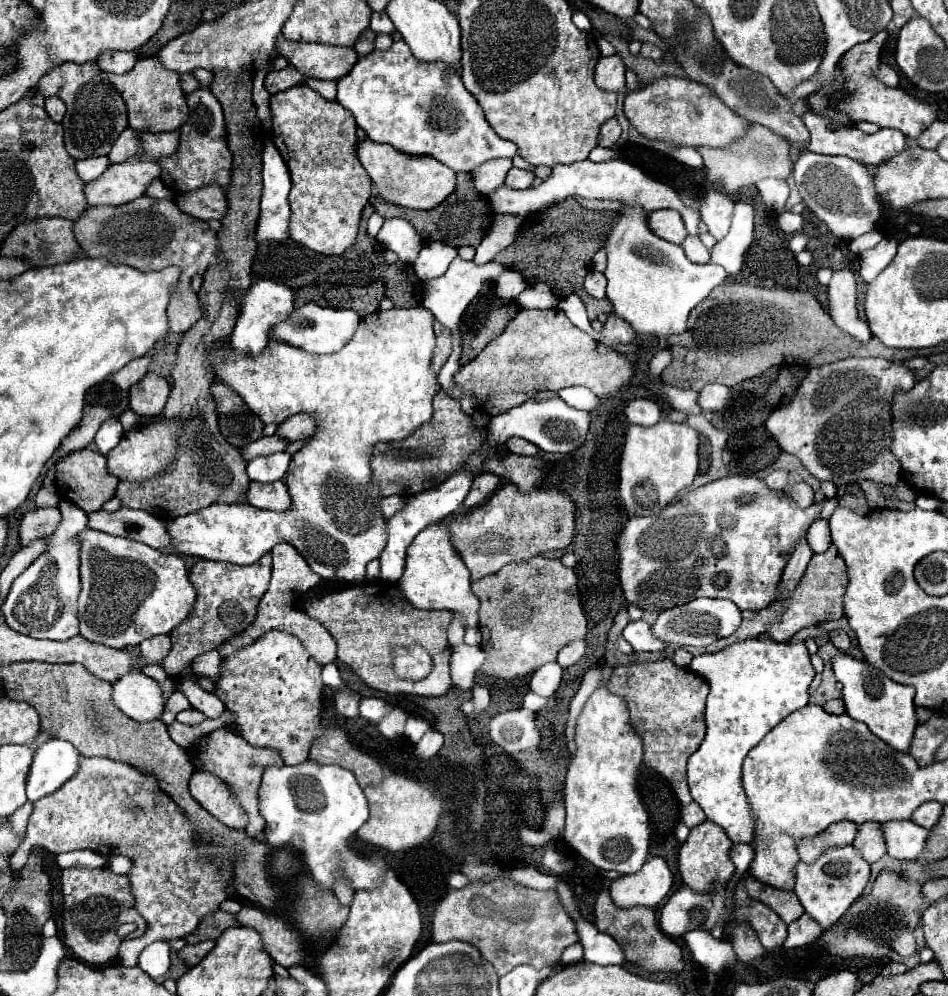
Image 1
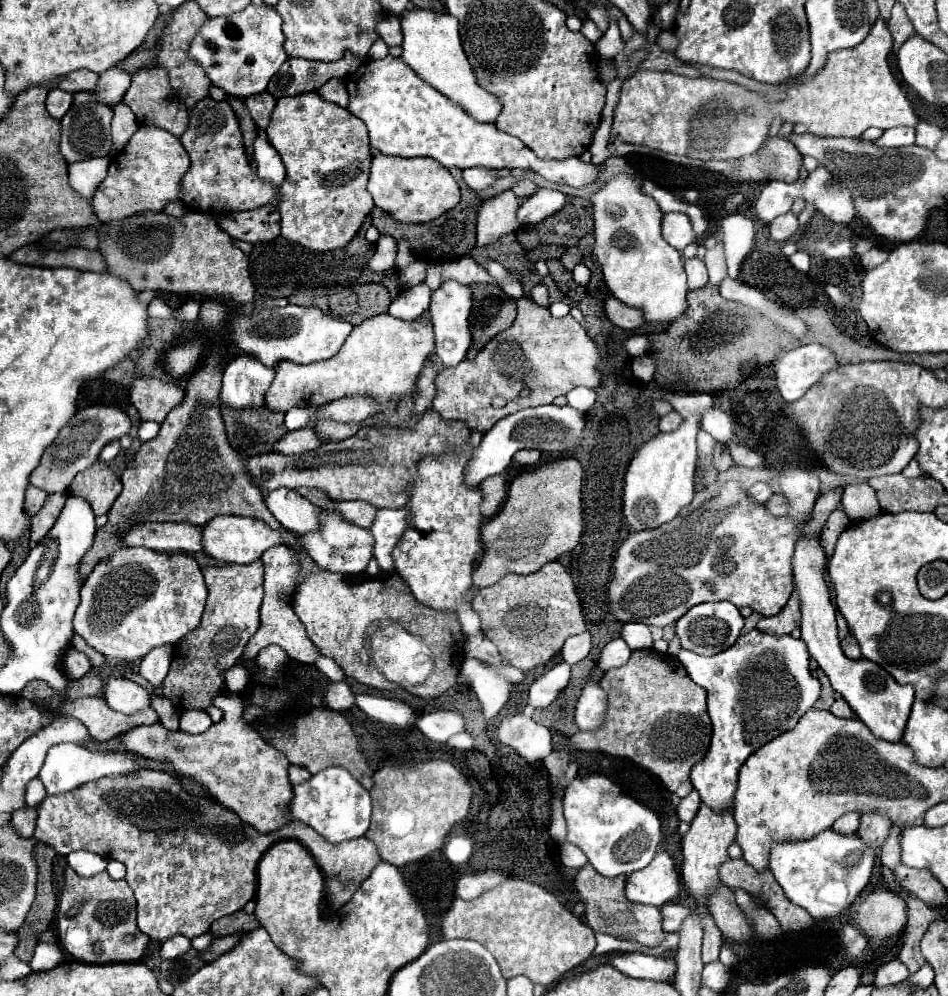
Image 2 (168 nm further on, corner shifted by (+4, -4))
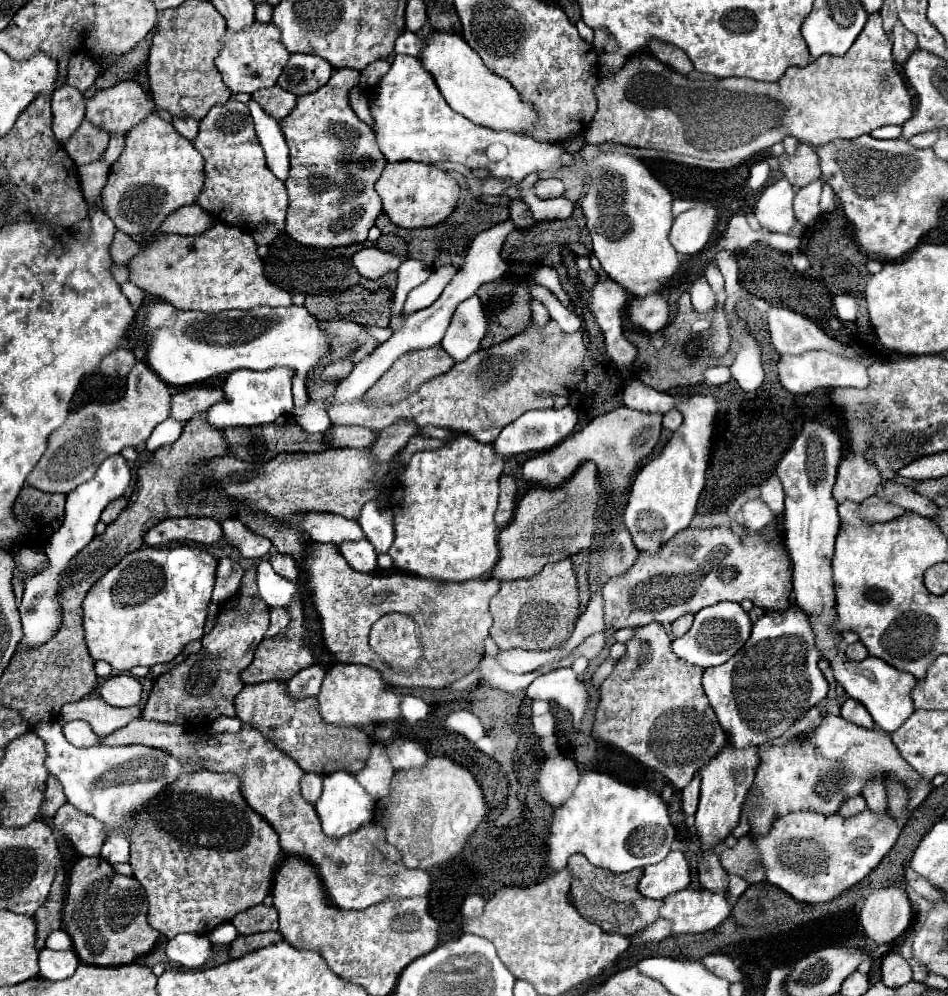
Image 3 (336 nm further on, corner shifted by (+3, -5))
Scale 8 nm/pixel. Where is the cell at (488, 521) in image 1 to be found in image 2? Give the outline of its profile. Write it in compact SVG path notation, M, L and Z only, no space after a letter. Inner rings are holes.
M575 458L555 460L517 476L501 512L483 524L483 558L473 570L473 584L483 588L505 574L533 574L543 564L571 552L583 530L581 482L583 468Z

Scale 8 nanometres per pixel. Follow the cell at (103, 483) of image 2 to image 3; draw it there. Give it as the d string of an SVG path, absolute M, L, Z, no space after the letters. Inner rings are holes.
M126 495L114 499L114 501L102 511L102 521L104 521L104 523L112 523L112 521L120 515L120 511L122 511L126 505L128 505L128 497L126 497Z

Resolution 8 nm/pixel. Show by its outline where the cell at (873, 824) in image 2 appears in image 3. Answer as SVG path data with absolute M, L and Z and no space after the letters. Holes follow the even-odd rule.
M872 781L872 783L868 783L862 795L864 795L870 811L874 811L874 813L886 813L886 811L888 811L886 787L884 787L882 781Z

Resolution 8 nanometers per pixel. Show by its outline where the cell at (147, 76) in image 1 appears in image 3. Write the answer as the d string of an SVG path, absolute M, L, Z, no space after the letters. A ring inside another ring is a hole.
M172 117L172 125L174 129L186 137L186 139L194 139L196 133L198 133L198 121L196 119L186 119L186 117Z

